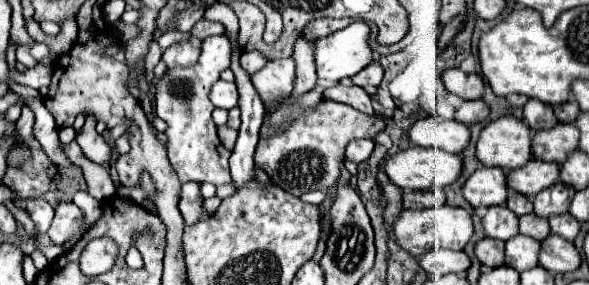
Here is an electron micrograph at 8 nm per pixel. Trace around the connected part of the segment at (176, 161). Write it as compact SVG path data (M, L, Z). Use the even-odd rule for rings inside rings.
M224 34L210 36L202 42L202 54L194 68L168 70L158 84L156 116L168 124L168 160L182 182L212 182L214 186L230 182L230 152L220 144L216 124L212 122L214 104L208 98L210 88L220 78L220 72L230 66L230 52L230 40Z

